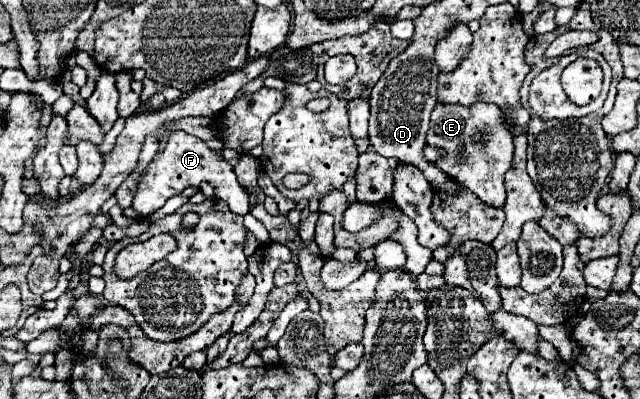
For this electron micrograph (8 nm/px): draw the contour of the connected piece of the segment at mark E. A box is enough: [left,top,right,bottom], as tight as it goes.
[427,103,513,207]

